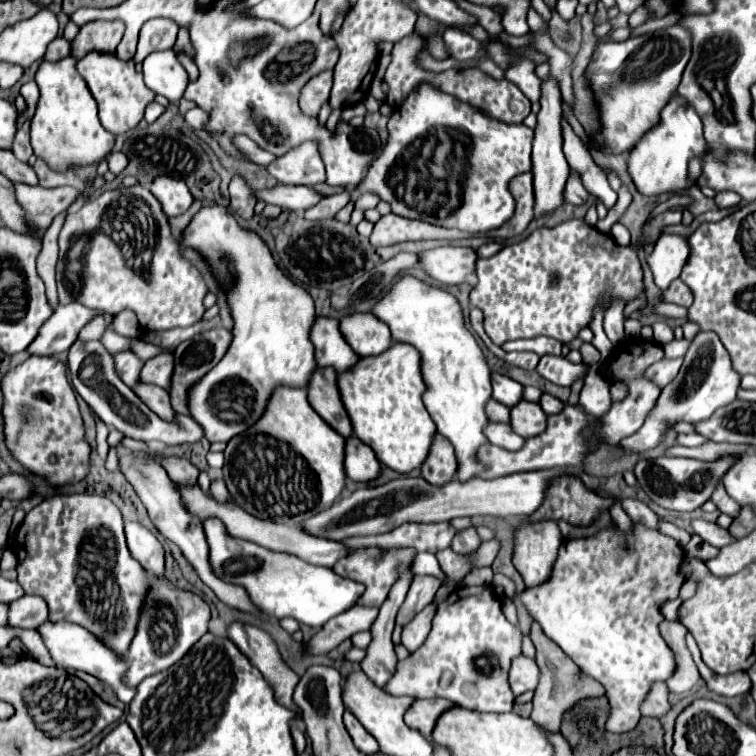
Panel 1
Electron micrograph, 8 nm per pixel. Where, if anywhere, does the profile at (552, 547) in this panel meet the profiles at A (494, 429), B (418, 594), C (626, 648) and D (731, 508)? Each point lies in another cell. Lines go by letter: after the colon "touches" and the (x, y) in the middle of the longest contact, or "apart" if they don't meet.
A: apart
B: apart
C: touches (552, 567)
D: apart

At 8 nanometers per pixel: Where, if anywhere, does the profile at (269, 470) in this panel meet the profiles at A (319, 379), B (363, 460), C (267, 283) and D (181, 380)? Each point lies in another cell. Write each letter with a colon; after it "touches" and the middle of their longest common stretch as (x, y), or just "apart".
A: touches (321, 417)
B: touches (343, 458)
C: touches (266, 406)
D: apart

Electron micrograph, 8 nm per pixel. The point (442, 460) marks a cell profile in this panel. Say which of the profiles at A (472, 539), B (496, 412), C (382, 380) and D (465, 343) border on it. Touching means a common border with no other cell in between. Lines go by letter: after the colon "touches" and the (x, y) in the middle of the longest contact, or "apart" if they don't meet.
A: apart
B: apart
C: touches (428, 451)
D: touches (452, 450)

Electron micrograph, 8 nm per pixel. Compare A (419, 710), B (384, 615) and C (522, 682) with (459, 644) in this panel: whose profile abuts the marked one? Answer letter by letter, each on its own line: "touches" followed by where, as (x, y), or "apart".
A: touches (437, 697)
B: touches (393, 674)
C: touches (507, 675)

